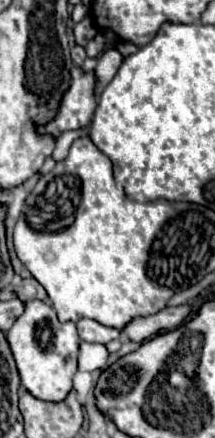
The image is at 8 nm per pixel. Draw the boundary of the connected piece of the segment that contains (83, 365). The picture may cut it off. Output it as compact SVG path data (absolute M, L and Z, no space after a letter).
M80 343L80 355L78 355L78 371L96 371L104 369L108 359L108 351L100 343Z

